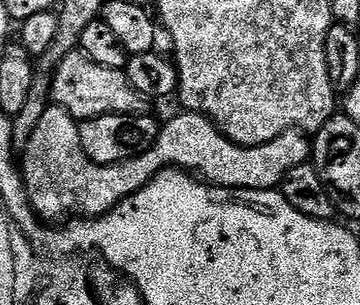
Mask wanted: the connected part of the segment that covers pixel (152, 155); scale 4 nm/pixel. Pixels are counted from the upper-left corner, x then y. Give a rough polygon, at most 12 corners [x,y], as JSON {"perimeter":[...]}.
{"perimeter":[[48,106],[22,152],[35,214],[105,215],[159,171],[267,191],[309,162],[297,130],[230,142],[184,111],[150,149],[102,167]]}

